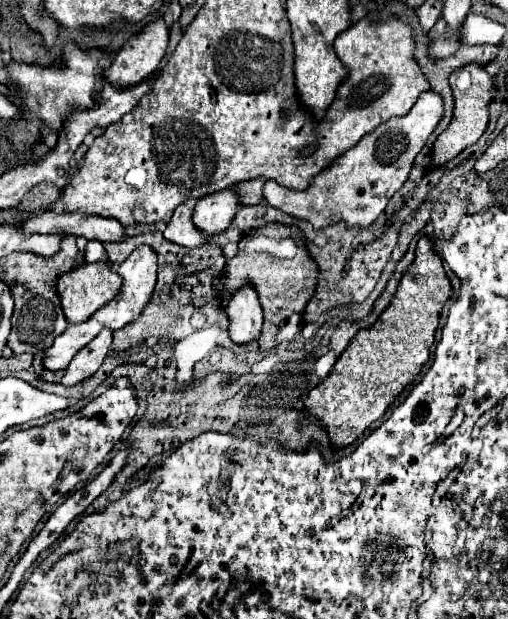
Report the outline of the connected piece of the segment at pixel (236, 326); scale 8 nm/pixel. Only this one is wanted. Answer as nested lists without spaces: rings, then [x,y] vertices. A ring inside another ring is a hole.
[[[253,285],[239,287],[229,297],[225,311],[229,315],[229,335],[235,343],[249,343],[259,337],[263,327],[263,309]]]

